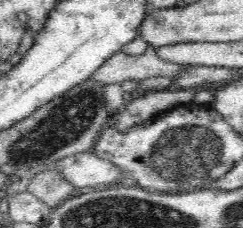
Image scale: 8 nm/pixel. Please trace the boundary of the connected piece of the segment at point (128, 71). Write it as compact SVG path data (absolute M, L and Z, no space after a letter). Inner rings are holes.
M149 45L145 52L135 56L116 51L89 79L98 83L113 84L128 80L142 81L150 77L174 78L192 67L162 59L156 55L154 47Z

